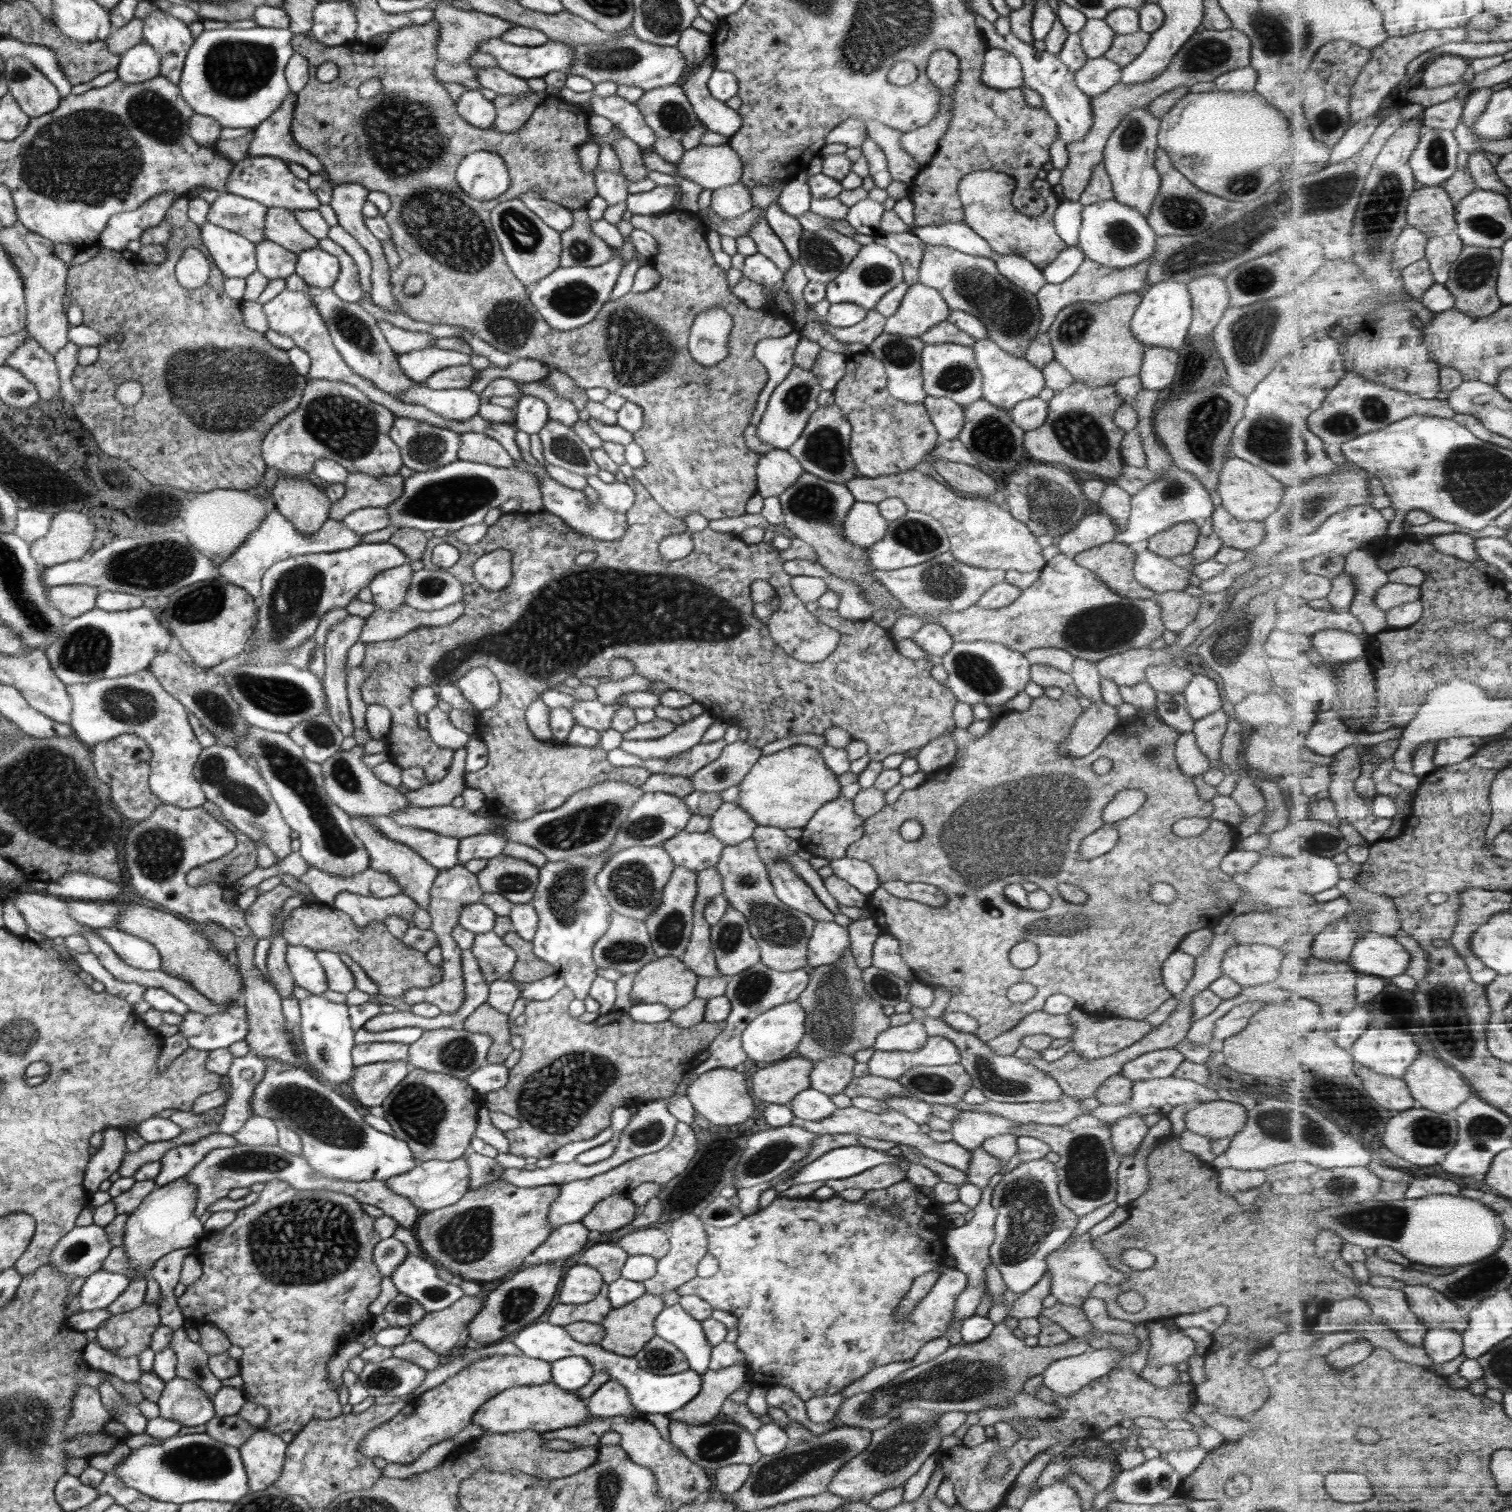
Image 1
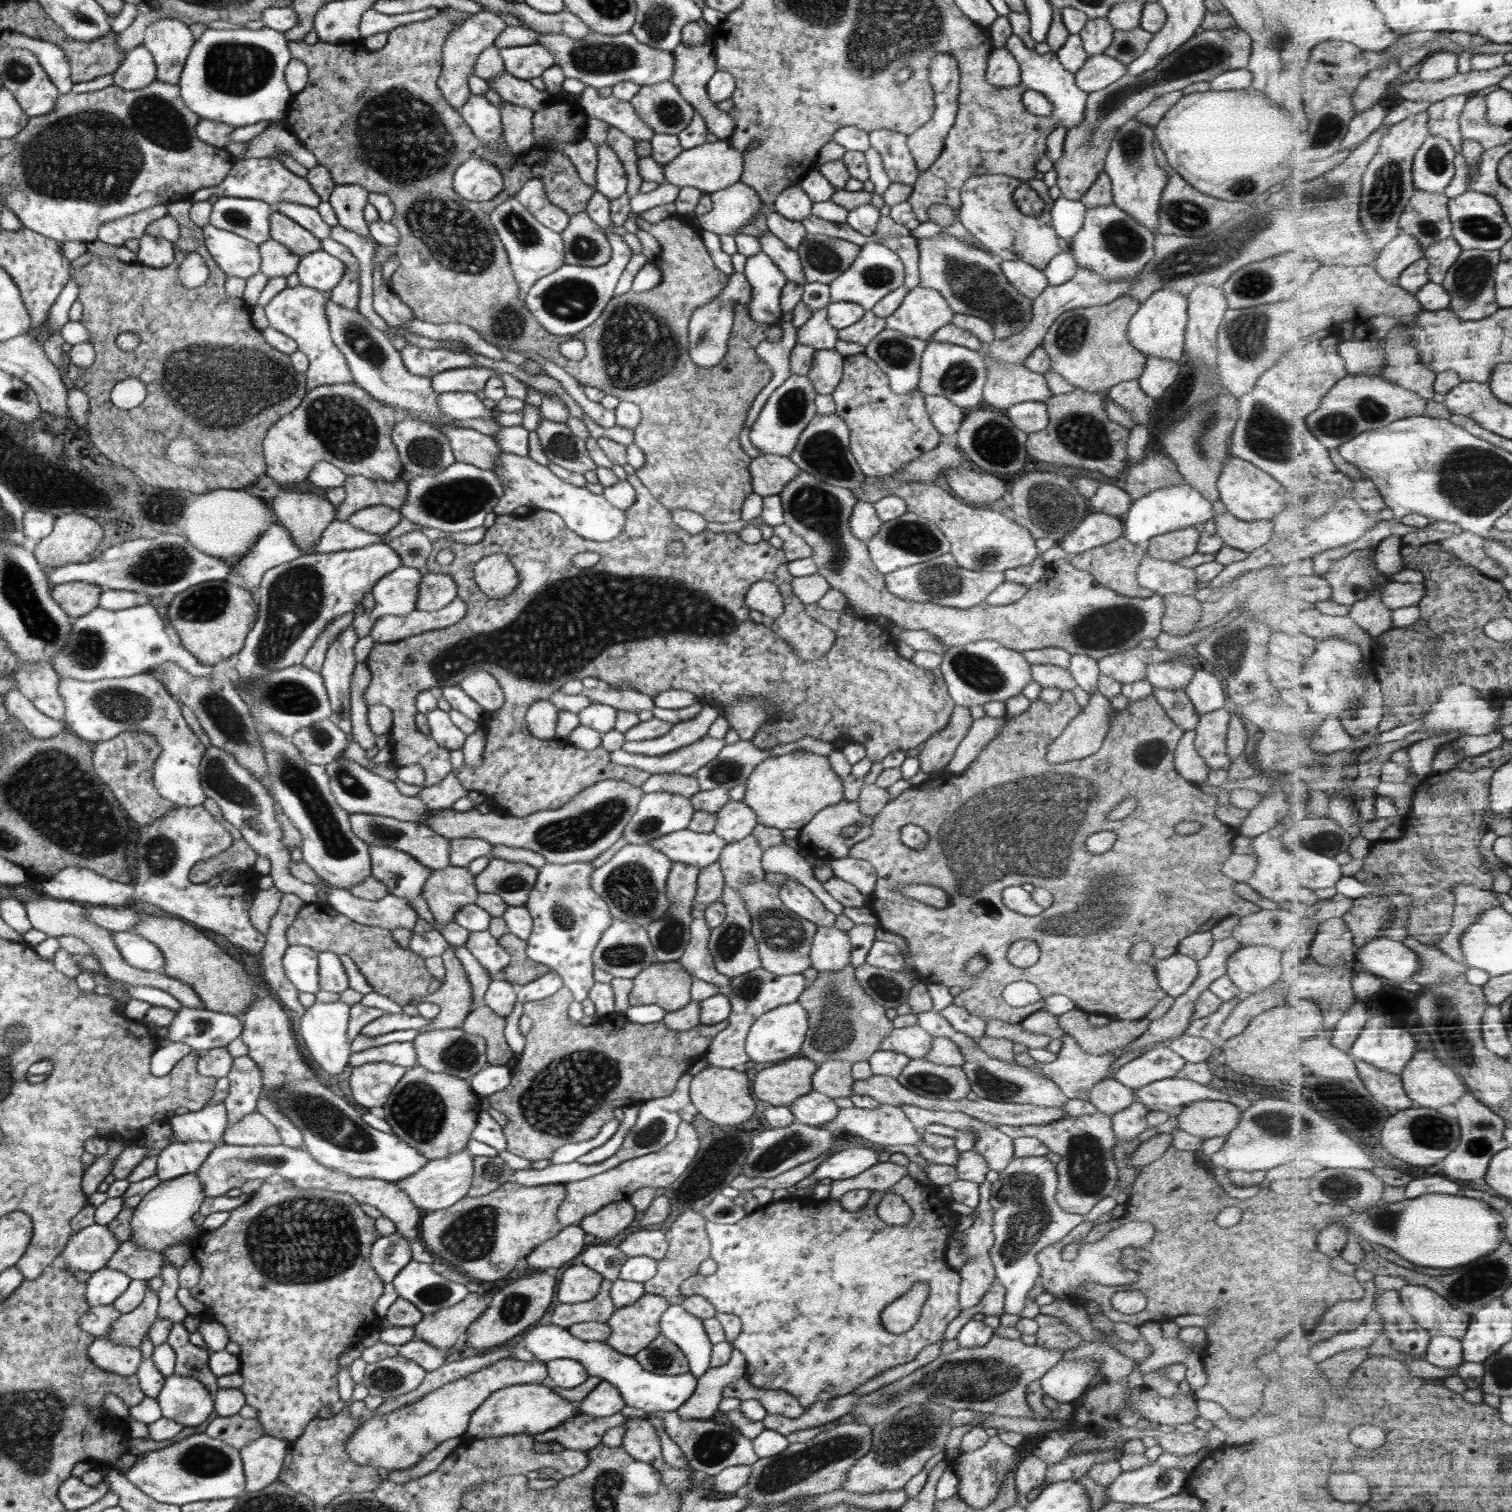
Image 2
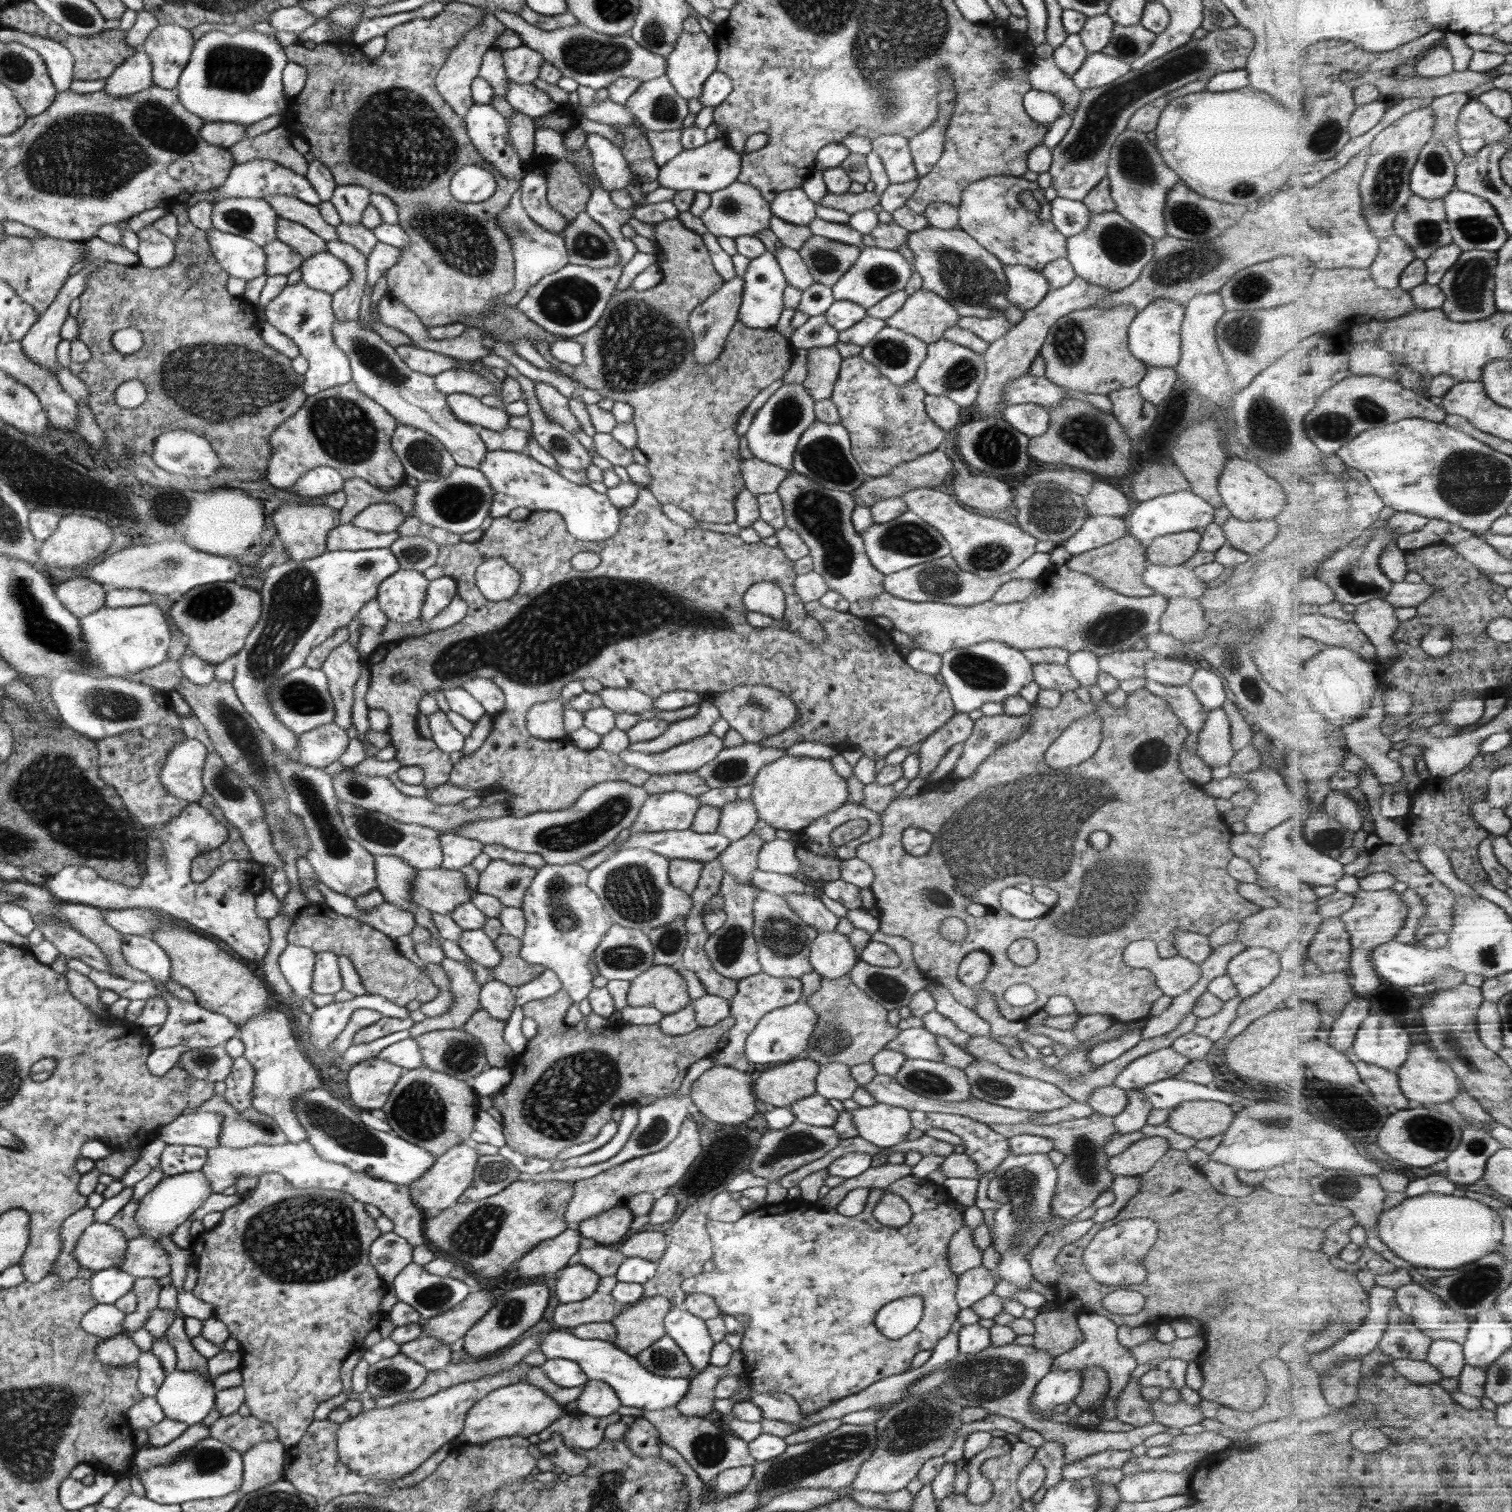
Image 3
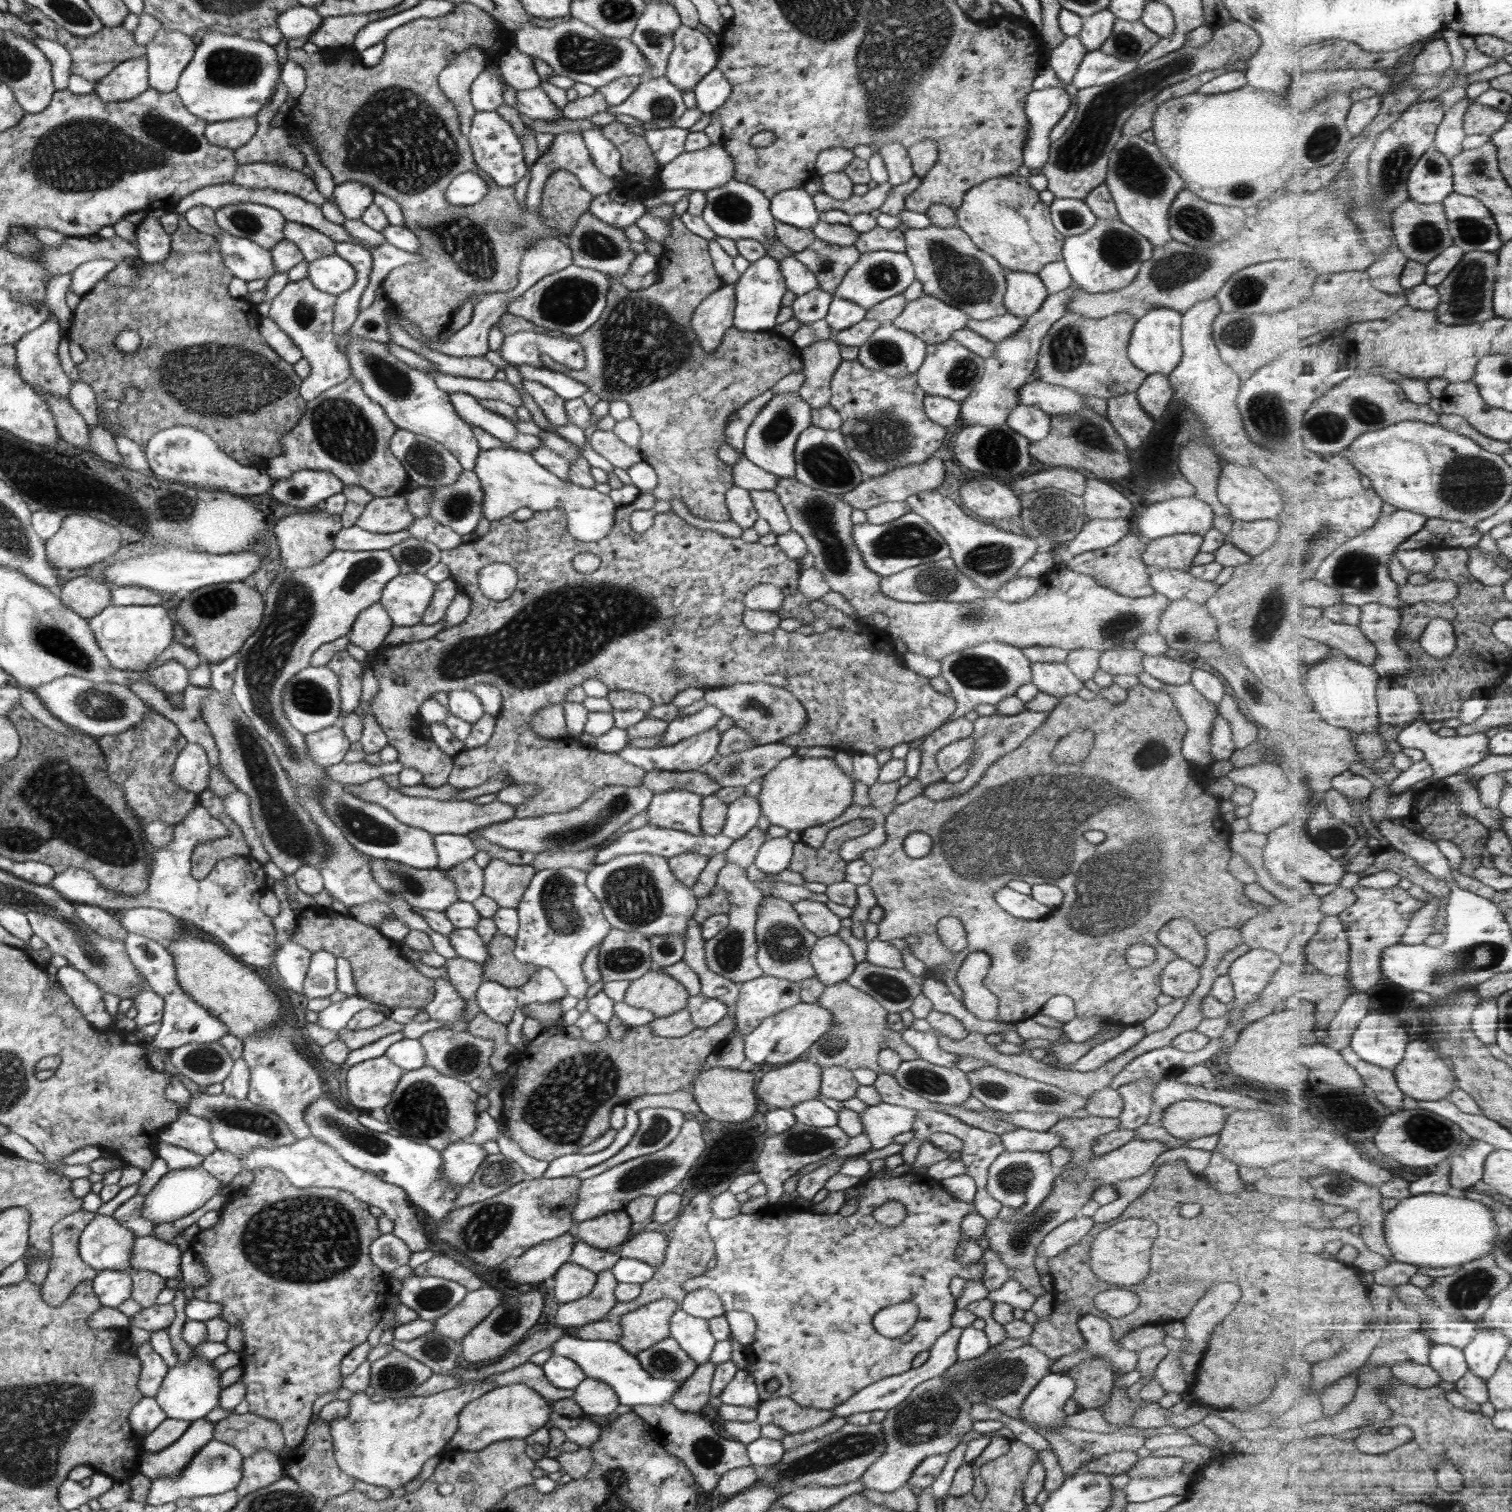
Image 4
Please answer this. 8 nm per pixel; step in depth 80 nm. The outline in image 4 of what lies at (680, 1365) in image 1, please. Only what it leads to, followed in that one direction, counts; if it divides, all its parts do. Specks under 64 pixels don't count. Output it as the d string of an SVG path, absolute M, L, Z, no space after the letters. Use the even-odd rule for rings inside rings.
M671 1337L661 1340L636 1356L652 1378L683 1381L692 1376L697 1364Z

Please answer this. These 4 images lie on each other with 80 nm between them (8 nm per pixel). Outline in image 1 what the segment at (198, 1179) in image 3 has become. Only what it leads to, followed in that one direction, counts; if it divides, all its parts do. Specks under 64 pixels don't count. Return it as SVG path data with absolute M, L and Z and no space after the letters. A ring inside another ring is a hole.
M183 1178L166 1186L156 1187L142 1200L140 1206L128 1216L124 1228L122 1246L130 1264L131 1276L127 1276L130 1281L148 1278L149 1270L154 1268L158 1258L179 1249L196 1246L206 1236L202 1222L194 1216L194 1209L196 1186L188 1184Z

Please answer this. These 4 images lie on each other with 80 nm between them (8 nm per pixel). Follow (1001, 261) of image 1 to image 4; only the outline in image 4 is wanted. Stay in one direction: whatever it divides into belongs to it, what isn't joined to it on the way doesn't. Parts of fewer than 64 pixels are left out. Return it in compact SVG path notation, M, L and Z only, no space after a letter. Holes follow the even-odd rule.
M1005 270L1005 275L1007 290L1003 300L1008 313L1026 319L1048 299L1049 293L1038 275L1008 270Z

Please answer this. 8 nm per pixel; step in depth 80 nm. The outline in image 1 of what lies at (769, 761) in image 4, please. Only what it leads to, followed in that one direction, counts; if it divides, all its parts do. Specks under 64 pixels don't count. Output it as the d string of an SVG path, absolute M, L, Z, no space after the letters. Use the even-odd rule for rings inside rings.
M734 742L722 750L718 759L690 777L690 784L693 790L707 793L719 793L730 786L739 786L762 755L760 749L747 742Z

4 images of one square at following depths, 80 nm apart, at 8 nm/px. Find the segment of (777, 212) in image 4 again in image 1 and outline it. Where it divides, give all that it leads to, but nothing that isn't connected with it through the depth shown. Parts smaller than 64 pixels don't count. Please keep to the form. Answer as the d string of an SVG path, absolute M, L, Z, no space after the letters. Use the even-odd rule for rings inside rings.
M806 171L799 172L782 186L778 202L790 216L801 216L811 207L813 196L810 194Z

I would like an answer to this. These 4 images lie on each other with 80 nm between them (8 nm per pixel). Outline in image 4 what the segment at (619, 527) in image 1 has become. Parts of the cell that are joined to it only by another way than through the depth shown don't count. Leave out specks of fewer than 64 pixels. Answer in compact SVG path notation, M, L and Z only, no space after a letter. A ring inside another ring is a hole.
M500 447L490 450L481 450L475 460L473 471L479 476L484 493L484 504L482 514L486 520L495 521L504 517L510 517L518 508L530 508L532 512L546 511L560 508L567 516L567 531L582 542L596 542L604 538L615 524L617 507L611 500L610 495L600 493L592 488L582 488L570 482L569 479L562 480L543 466L540 466L531 453Z

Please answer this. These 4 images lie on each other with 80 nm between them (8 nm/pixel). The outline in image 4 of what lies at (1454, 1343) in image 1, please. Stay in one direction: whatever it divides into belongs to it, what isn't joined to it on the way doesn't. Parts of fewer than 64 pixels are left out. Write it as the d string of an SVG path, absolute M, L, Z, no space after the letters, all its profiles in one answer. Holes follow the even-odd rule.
M1436 1344L1431 1354L1431 1365L1448 1382L1461 1381L1471 1370L1465 1349L1450 1344Z

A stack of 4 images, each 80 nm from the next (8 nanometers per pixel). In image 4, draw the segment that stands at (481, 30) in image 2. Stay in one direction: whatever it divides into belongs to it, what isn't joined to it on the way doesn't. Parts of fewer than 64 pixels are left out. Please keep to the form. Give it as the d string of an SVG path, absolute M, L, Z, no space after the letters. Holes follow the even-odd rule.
M473 44L445 66L438 77L442 92L455 104L459 114L460 130L464 136L469 133L476 111L471 103L471 84L486 65L487 54Z

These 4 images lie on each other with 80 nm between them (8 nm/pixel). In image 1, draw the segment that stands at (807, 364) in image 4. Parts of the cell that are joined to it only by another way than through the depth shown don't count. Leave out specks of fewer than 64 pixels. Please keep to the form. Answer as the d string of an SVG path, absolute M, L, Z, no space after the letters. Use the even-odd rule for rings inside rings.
M822 349L818 353L811 370L814 377L818 378L822 391L836 388L838 381L846 375L846 362L847 356L839 352Z

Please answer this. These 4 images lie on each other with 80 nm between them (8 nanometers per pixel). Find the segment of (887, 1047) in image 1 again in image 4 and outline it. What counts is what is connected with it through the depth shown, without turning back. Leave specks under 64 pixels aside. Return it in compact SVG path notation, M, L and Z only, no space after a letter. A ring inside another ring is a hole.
M904 1028L900 1033L904 1042L920 1054L920 1059L930 1062L931 1065L952 1068L957 1064L959 1055L942 1050L938 1046L939 1037L934 1031L918 1032L912 1028Z

